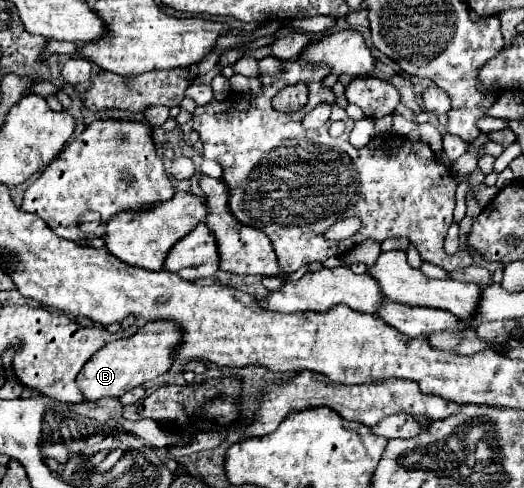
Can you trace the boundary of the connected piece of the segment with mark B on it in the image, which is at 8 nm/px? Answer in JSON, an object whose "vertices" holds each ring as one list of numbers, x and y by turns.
{"vertices":[[149,322,143,324,133,336,107,344,79,372,77,386,81,394,87,402,97,402,101,398,119,398,127,390,157,378,171,368,175,360,171,350,175,350,177,340,179,334,175,334,175,326,171,326,171,322]]}

